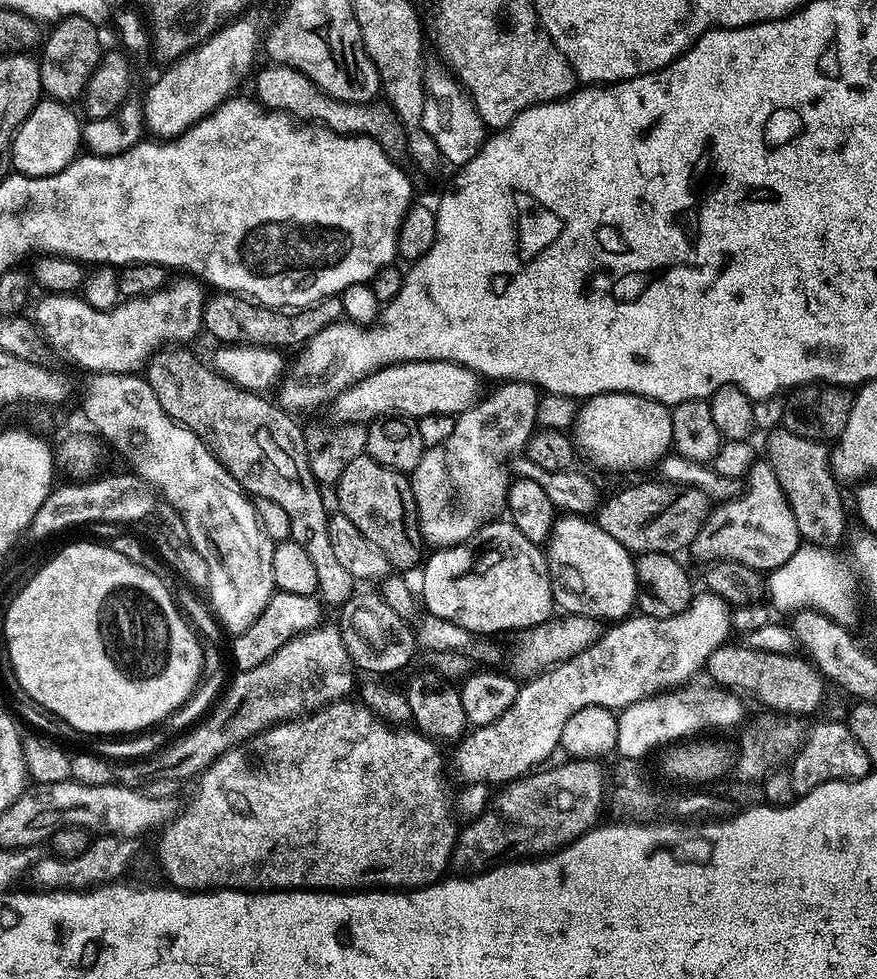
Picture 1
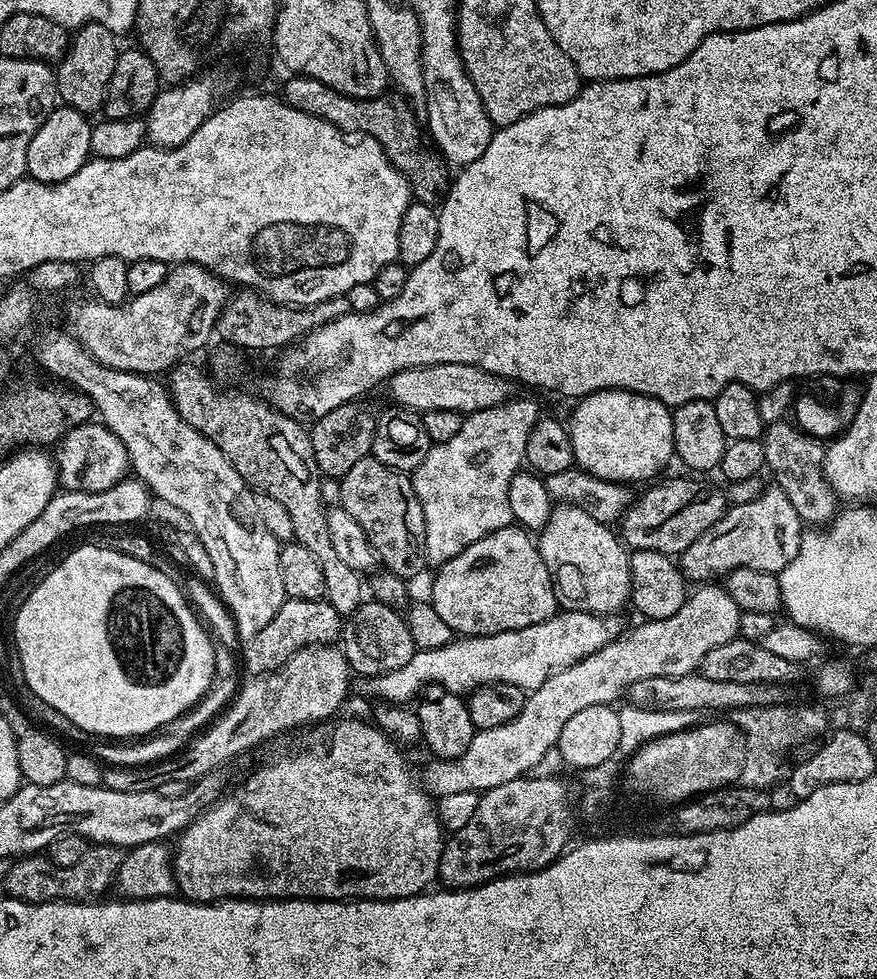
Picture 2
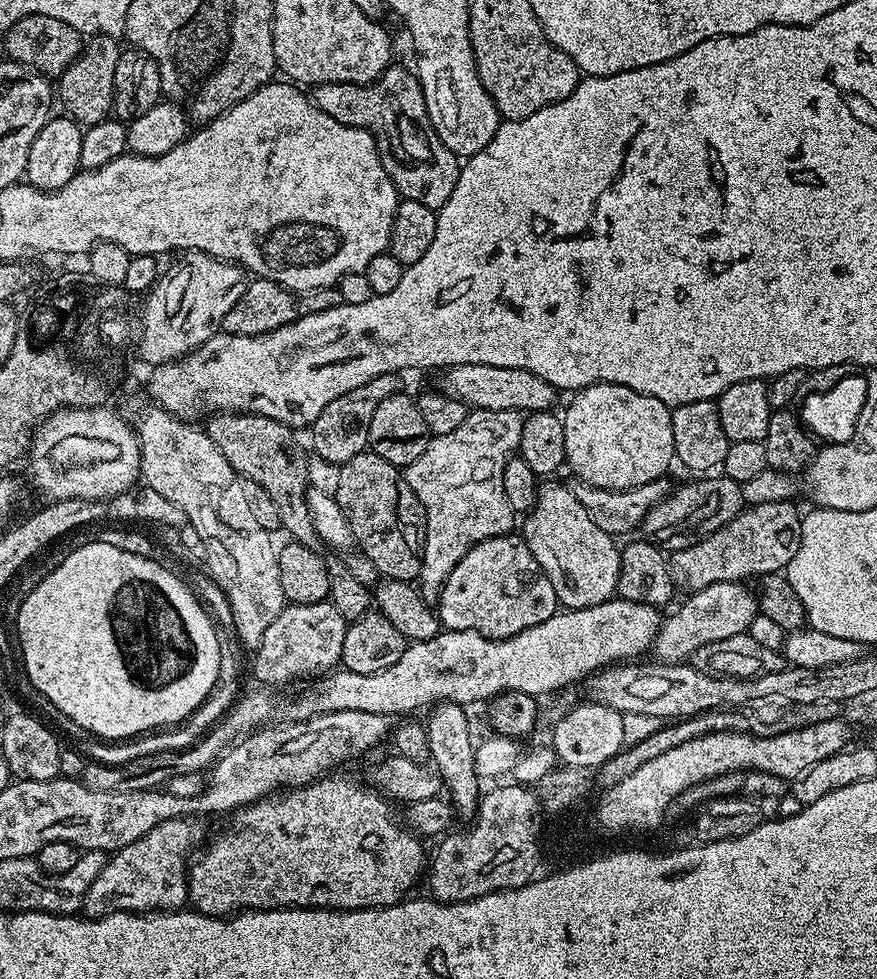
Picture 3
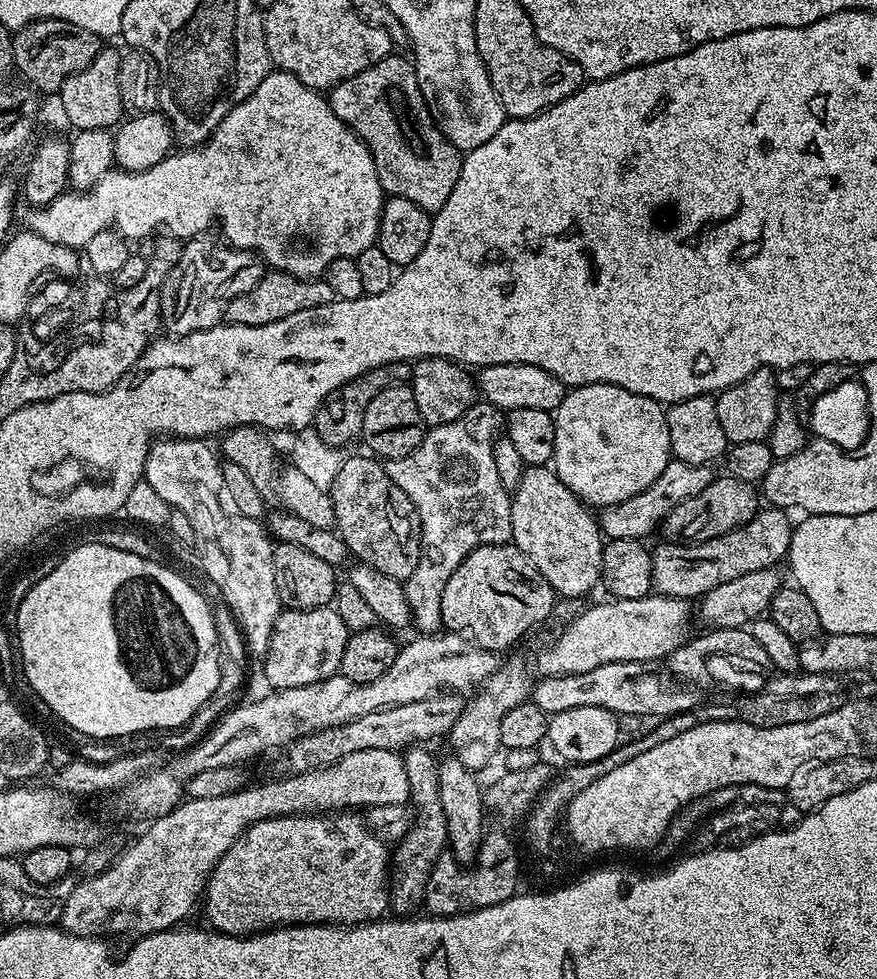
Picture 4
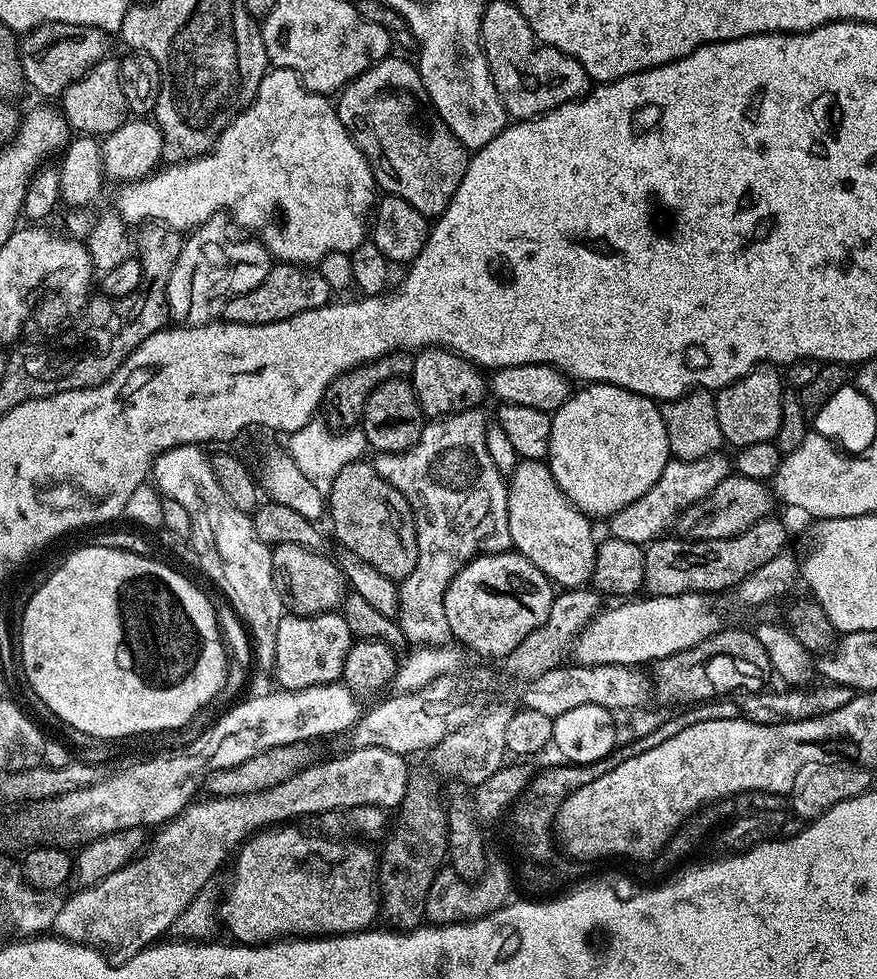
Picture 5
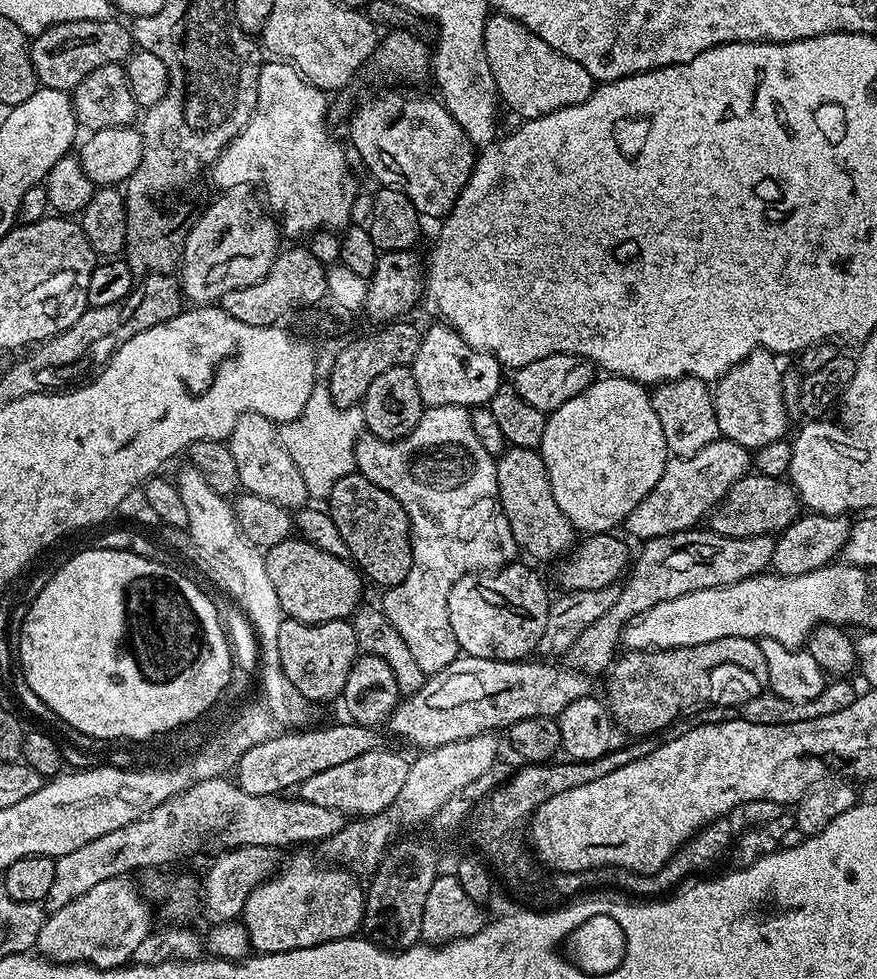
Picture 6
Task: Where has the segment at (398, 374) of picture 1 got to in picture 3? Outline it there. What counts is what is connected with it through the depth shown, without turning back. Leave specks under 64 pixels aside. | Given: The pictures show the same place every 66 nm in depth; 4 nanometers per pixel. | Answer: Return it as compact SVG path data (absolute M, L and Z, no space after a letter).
M459 364L443 373L443 391L449 396L456 396L475 410L514 410L521 414L530 412L546 412L555 409L558 390L546 382L546 378L538 378L528 370L514 370L510 366L486 366L485 364Z

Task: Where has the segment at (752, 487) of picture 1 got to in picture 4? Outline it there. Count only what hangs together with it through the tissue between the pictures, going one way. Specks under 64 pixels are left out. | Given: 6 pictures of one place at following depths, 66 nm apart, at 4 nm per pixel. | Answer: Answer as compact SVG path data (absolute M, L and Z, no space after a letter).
M771 506L765 507L763 510L756 513L756 516L750 522L746 522L740 528L735 528L733 532L727 532L726 534L722 534L718 538L710 538L709 540L701 540L694 544L677 544L675 542L660 542L660 545L657 548L654 548L652 552L652 587L655 589L657 593L661 596L674 596L677 600L687 600L691 601L695 598L704 597L708 591L714 590L716 586L720 586L723 583L728 583L734 580L734 578L739 578L744 574L753 573L756 570L764 570L766 568L776 568L777 565L787 557L788 555L788 547L790 546L790 542L792 541L792 529L794 527L793 521L788 521L789 513L785 511L783 508L774 508Z

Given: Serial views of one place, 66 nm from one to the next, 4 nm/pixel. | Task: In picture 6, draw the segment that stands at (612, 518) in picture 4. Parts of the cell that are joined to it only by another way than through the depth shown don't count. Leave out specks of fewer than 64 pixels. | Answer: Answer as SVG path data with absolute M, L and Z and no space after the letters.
M717 438L710 442L698 454L693 456L672 456L666 462L662 470L662 478L630 510L630 514L624 519L623 531L628 531L630 535L637 536L640 542L653 540L656 536L669 536L675 532L687 532L695 529L700 519L707 517L717 504L721 503L724 495L750 472L750 452L749 449L738 446L738 442Z

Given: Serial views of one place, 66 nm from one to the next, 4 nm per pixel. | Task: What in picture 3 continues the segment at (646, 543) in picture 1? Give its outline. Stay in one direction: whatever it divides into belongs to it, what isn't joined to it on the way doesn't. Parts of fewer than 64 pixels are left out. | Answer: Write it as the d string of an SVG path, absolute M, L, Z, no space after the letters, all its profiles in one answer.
M712 474L697 480L700 480L697 484L673 487L663 500L649 510L639 526L643 539L661 550L677 552L703 540L714 530L726 526L726 522L730 522L745 507L741 485L736 484L729 476Z

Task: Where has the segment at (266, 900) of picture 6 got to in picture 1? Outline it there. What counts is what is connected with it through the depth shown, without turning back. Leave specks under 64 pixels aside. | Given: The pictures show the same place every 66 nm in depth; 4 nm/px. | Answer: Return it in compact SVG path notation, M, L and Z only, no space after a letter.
M345 698L345 699L343 699L343 700L336 700L336 701L334 701L334 702L333 702L333 703L332 703L332 704L327 704L327 706L325 706L325 707L324 707L324 708L317 708L317 709L316 709L316 711L315 711L315 712L313 712L313 713L311 713L311 714L308 714L308 715L305 715L305 716L304 716L304 717L303 717L303 718L293 718L293 719L291 719L291 720L285 720L285 721L283 721L283 722L281 722L281 723L279 723L279 724L274 724L274 725L272 725L272 727L270 727L270 728L268 728L268 729L266 729L266 730L265 730L265 732L259 732L259 733L258 733L258 734L257 734L257 735L256 735L256 736L252 736L252 737L250 737L250 739L249 739L249 740L245 740L245 741L244 741L244 743L242 743L242 744L240 744L240 745L238 745L238 747L236 747L236 748L232 748L232 749L230 749L230 750L229 750L229 751L228 751L228 752L227 752L227 753L226 753L226 754L222 754L222 755L221 755L221 756L220 756L220 757L218 757L218 759L216 759L216 760L215 760L215 762L213 762L213 763L212 763L212 764L211 764L211 766L210 766L210 767L208 767L208 768L207 768L207 770L206 770L206 771L205 771L205 772L202 772L202 773L200 773L200 775L199 775L199 777L198 777L198 779L197 779L197 780L196 780L196 781L195 781L195 784L196 784L196 783L197 783L197 784L196 784L196 793L194 793L194 794L193 794L193 796L192 796L192 797L190 797L190 798L189 798L189 800L188 800L188 805L186 805L186 806L185 806L185 808L184 808L184 805L183 805L183 807L181 807L181 808L180 808L180 809L179 809L179 811L177 811L177 813L176 813L176 815L175 815L175 816L173 816L173 817L172 817L172 819L171 819L171 820L169 820L169 821L168 821L168 823L167 823L167 824L165 824L165 825L164 825L164 827L163 827L163 829L162 829L162 831L161 831L161 832L160 832L160 833L159 833L159 836L160 836L160 835L161 835L161 836L160 836L160 841L158 841L158 842L157 842L157 844L156 844L156 860L157 860L157 862L158 862L158 863L160 863L160 868L161 868L161 870L162 870L162 871L164 871L164 876L165 876L165 878L166 878L166 879L168 879L168 880L165 880L165 881L167 881L167 883L168 883L168 884L169 884L169 885L171 885L171 887L173 887L173 888L182 888L182 889L184 889L184 891L186 891L186 892L207 892L207 891L209 891L209 890L215 890L215 889L217 889L217 888L238 888L238 889L241 889L241 890L243 890L243 891L245 891L245 892L259 892L259 891L262 891L262 892L270 892L270 891L273 891L273 890L411 890L411 889L413 889L413 888L425 888L425 886L427 886L427 885L428 885L428 884L435 884L435 883L437 883L437 881L439 881L439 880L440 880L440 879L441 879L441 877L443 877L443 876L444 876L444 875L445 875L445 873L447 873L447 872L444 872L444 871L446 871L446 870L447 870L447 868L448 868L448 863L450 863L450 862L451 862L451 860L454 860L454 853L455 853L455 852L456 852L456 851L457 851L457 848L458 848L458 837L459 837L459 835L460 835L460 829L461 829L461 825L460 825L460 824L459 824L459 823L457 823L457 824L456 824L456 812L455 812L455 810L454 810L454 809L452 809L452 796L451 796L451 794L450 794L450 793L448 793L448 780L447 780L447 778L446 778L446 777L444 777L444 760L443 760L443 758L442 758L442 757L440 757L440 752L439 752L439 750L438 750L438 749L436 749L436 748L439 748L439 747L438 747L438 744L437 744L437 741L434 741L434 740L429 740L429 739L428 739L428 737L427 737L427 736L425 736L425 735L424 735L424 733L423 733L423 732L421 732L421 731L419 731L419 730L413 730L413 729L412 729L412 728L411 728L411 727L408 727L408 726L393 726L393 725L390 725L390 724L388 724L388 723L386 723L386 721L384 721L384 720L380 720L380 719L379 719L379 718L378 718L378 717L377 717L377 716L375 716L375 714L374 714L374 713L372 713L372 712L371 712L371 710L370 710L370 709L368 709L368 707L366 707L366 705L365 705L365 704L361 704L361 703L359 703L359 702L357 702L357 701L356 701L356 700L355 700L355 699L352 699L352 698Z

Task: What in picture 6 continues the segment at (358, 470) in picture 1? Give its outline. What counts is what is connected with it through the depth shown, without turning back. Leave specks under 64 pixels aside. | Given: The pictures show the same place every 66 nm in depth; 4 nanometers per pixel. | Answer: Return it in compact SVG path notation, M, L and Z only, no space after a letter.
M355 470L348 472L334 482L334 490L330 490L326 498L326 511L330 518L334 518L334 526L338 526L338 534L342 534L342 542L346 542L355 567L369 581L372 579L381 584L381 589L387 590L403 582L406 574L410 574L412 534L408 515L402 502L386 494L382 486L374 486L370 478Z

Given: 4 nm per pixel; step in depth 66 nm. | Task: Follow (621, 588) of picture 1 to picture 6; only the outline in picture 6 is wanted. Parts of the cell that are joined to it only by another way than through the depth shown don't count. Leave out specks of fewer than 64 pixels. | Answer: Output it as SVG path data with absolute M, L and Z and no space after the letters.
M509 447L496 460L496 477L500 511L506 514L506 522L510 522L517 549L524 551L525 548L530 555L540 560L548 560L551 556L563 557L573 547L578 533L562 510L558 510L558 502L554 502L550 478L539 451L534 448Z

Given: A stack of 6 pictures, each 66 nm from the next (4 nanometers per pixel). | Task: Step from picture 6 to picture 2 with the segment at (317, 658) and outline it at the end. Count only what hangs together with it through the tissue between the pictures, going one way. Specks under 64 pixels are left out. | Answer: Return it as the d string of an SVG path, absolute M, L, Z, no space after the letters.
M285 599L283 605L272 618L243 645L244 660L242 656L242 668L248 671L249 677L263 676L266 672L273 672L290 659L295 652L300 652L314 644L327 644L335 641L342 632L342 617L330 606L327 600L293 600Z

